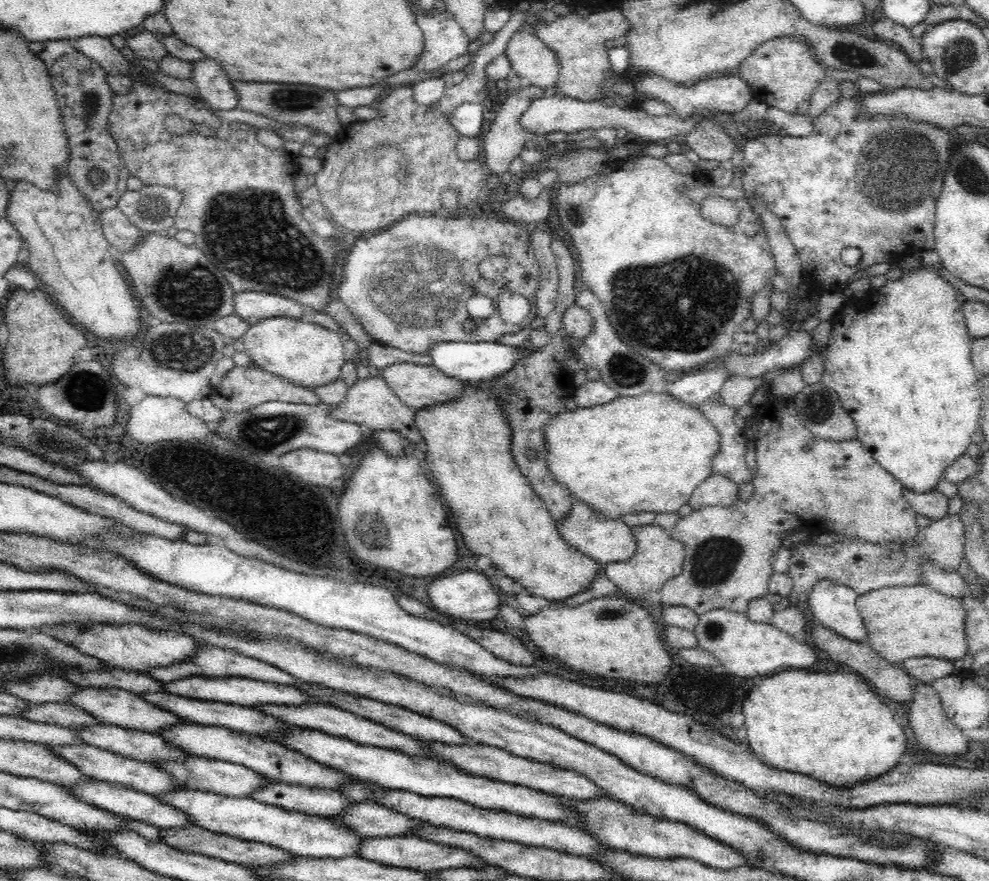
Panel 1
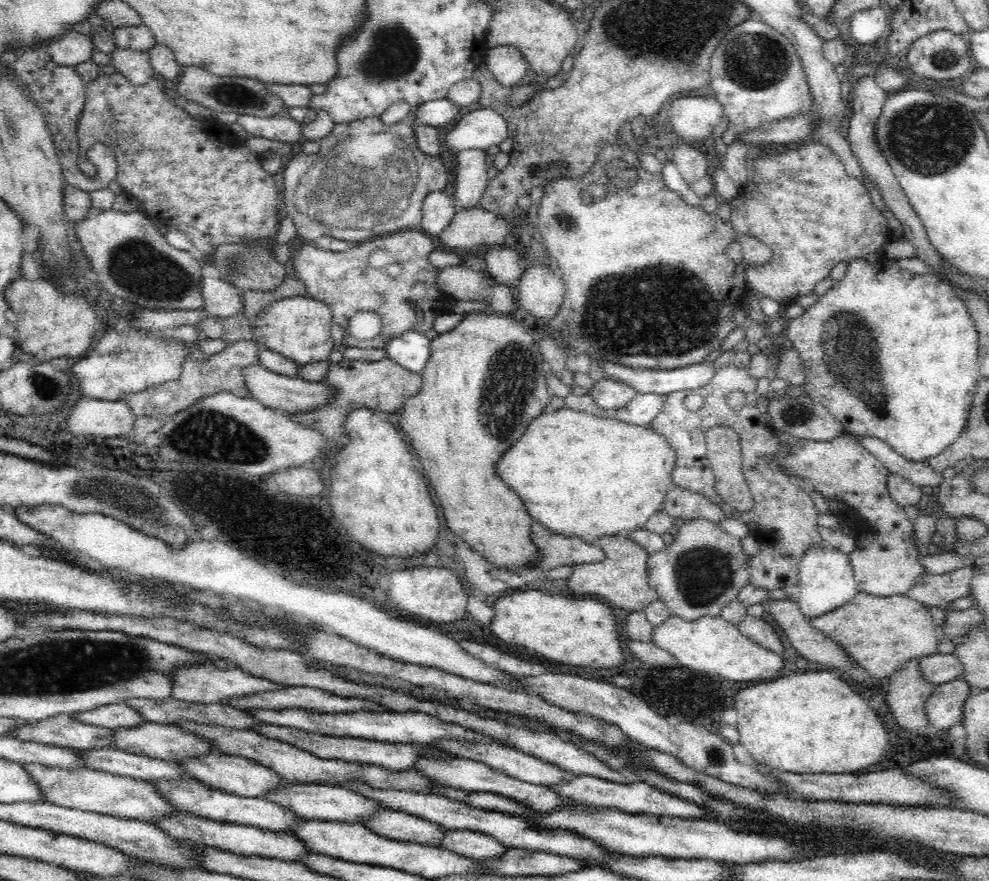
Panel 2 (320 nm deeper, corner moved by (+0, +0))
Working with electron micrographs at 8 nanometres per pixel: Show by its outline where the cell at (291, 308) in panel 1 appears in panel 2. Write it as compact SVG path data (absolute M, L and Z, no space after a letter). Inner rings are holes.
M203 275L200 284L200 293L204 301L204 309L213 317L232 317L239 316L242 311L242 298L238 287L228 283Z

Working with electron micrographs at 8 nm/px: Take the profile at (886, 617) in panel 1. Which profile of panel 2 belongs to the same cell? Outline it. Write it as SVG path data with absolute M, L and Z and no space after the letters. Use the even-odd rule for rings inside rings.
M858 592L847 604L814 618L808 617L814 628L838 643L850 660L858 662L876 681L890 677L908 667L920 656L937 652L938 635L926 607L902 595L876 597Z

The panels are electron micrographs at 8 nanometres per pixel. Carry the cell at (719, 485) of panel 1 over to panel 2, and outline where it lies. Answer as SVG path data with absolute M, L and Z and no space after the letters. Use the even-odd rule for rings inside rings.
M678 486L666 494L660 509L673 519L682 518L686 522L694 522L699 518L719 522L725 518L724 511L706 496Z

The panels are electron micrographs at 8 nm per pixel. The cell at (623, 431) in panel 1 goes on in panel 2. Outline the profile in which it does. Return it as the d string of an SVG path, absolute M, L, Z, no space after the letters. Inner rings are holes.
M565 406L552 414L544 412L531 421L526 432L495 464L495 472L522 499L534 522L553 534L580 537L591 543L596 538L645 528L648 518L660 510L666 494L675 487L672 483L675 459L674 449L662 434L645 425L620 422L612 415L597 417Z

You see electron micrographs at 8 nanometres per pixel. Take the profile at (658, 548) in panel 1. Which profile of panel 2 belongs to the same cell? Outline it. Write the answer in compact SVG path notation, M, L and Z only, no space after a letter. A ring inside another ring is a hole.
M619 534L596 538L591 544L602 549L604 558L600 562L572 565L571 574L563 581L566 588L576 594L603 596L600 598L602 602L610 602L612 606L628 612L642 611L659 598L658 593L648 585L646 560L650 554L636 541L628 539L625 534Z

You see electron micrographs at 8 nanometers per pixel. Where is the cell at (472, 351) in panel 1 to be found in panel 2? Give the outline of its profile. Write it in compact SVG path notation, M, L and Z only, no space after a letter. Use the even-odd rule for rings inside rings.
M406 330L388 338L382 349L392 362L412 372L421 373L430 354L430 339L416 330Z

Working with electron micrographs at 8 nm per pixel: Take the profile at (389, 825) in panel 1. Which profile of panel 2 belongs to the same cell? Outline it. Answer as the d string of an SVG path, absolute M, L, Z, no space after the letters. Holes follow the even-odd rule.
M445 830L441 846L476 860L500 859L510 848L486 833L469 830Z

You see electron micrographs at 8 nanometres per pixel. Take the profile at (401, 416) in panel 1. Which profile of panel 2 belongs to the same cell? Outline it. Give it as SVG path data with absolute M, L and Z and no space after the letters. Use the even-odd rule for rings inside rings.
M248 364L244 366L240 373L244 377L244 385L248 389L246 396L258 401L262 406L275 410L287 410L288 412L306 412L312 410L320 404L326 404L334 391L326 387L324 383L310 382L300 377L286 376L272 370L264 368L260 364Z

